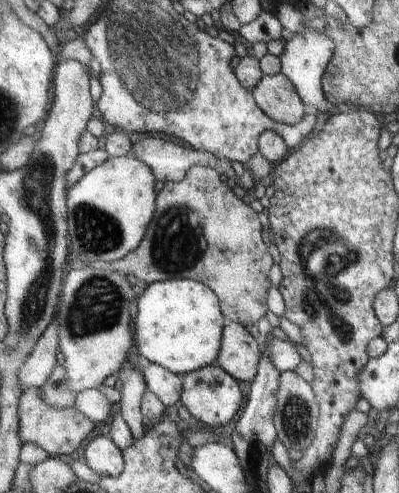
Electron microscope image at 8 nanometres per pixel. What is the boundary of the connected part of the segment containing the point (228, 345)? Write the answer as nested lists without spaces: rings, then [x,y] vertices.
[[[232,320],[227,321],[219,366],[225,368],[238,381],[253,384],[263,355],[262,339],[255,339],[247,326]]]

